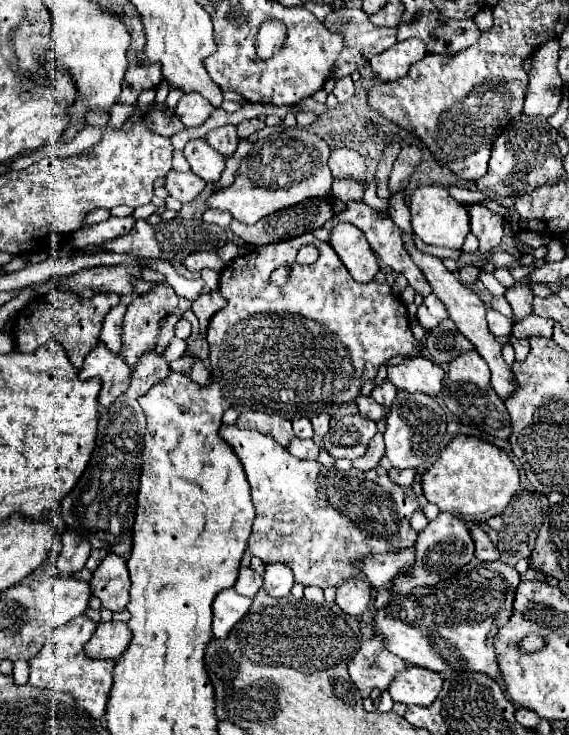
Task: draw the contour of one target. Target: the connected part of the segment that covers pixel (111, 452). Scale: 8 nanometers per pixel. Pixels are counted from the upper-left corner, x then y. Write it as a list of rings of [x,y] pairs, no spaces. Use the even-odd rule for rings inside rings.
[[[147,350],[141,354],[137,364],[131,368],[131,384],[125,394],[121,394],[115,404],[109,408],[109,412],[99,420],[99,432],[95,440],[95,450],[91,454],[91,460],[81,474],[75,488],[63,498],[61,502],[61,516],[65,520],[65,526],[75,530],[79,536],[85,536],[93,548],[103,548],[107,552],[115,552],[119,556],[127,556],[131,548],[131,528],[133,528],[133,516],[137,506],[137,476],[141,468],[141,440],[145,436],[145,414],[141,412],[141,406],[137,404],[137,396],[145,394],[153,384],[161,382],[165,376],[169,376],[167,362],[157,356],[155,350]]]

